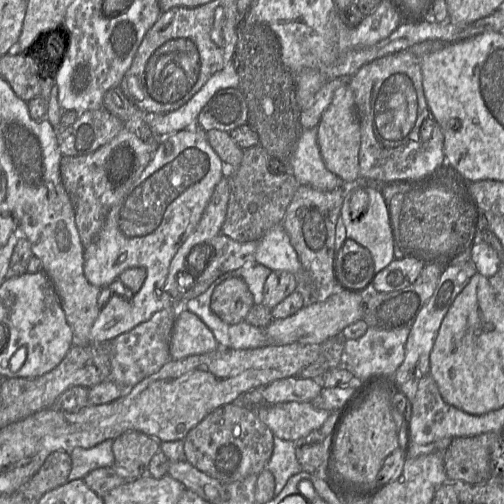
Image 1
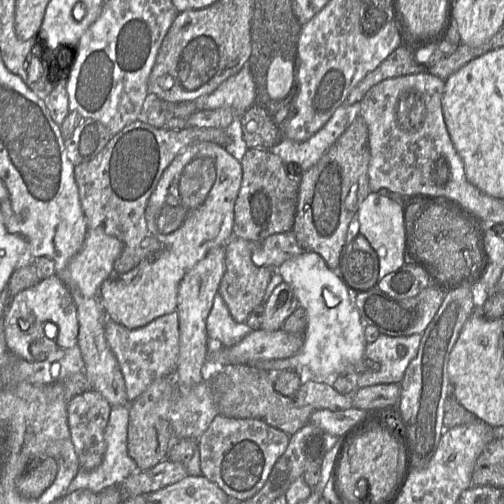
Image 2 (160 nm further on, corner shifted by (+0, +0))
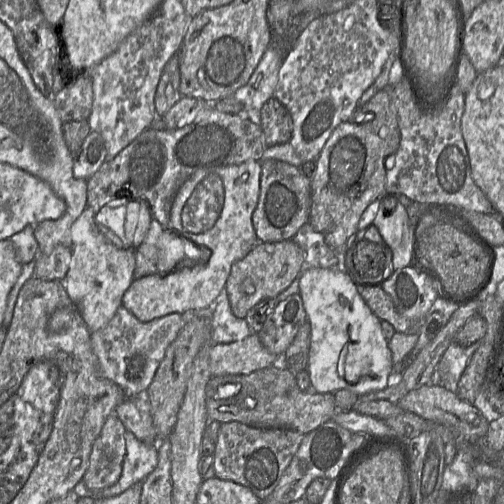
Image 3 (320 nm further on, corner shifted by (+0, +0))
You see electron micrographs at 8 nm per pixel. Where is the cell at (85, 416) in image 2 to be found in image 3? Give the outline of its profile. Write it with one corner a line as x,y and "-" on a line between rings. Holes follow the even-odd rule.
115,413
106,419
92,445
89,465
83,477
89,489
108,488
119,480
126,455
126,431

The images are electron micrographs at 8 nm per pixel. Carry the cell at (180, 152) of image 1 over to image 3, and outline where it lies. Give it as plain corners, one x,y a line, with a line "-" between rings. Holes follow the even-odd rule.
249,160
244,163
238,165
230,165
230,166
223,166
223,167
216,167
216,168
209,168
209,169
201,169
195,172
179,189
176,194
175,200
173,202
171,208
171,216
170,216
170,223
171,229
174,232
179,233
186,239
192,241
193,243
200,246
202,251
206,251
205,248
209,251
209,255
207,254
208,259
202,263
195,263
191,264
191,259
189,259
188,266
180,266
179,268
174,269
174,272
168,275
165,274
153,274
148,275
142,278
134,279
131,283
130,287
124,293
122,298
122,306
129,310
138,320
141,322
149,322
154,319
166,316
171,313
181,313
184,315
190,315
193,312
199,311
207,311
212,310
213,305
215,304
218,297
224,292
225,285
227,279
229,277
232,265
243,259
259,242
256,236
255,229
253,227
252,222
252,214
257,206
259,193
260,193
260,178
261,178
261,164
260,161

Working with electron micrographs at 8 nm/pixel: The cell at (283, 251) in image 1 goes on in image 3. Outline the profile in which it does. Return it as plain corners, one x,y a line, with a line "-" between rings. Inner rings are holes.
305,267
298,276
299,295
311,327
308,366
314,391
334,394
348,389
357,396
384,390
393,371
381,320
371,311
348,273
341,269

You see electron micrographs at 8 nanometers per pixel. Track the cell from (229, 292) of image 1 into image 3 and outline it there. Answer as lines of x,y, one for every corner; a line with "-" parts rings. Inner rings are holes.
292,239
258,242
241,260
232,265
224,293
237,318
246,318
251,308
264,299
273,298
288,288
305,268
305,252

